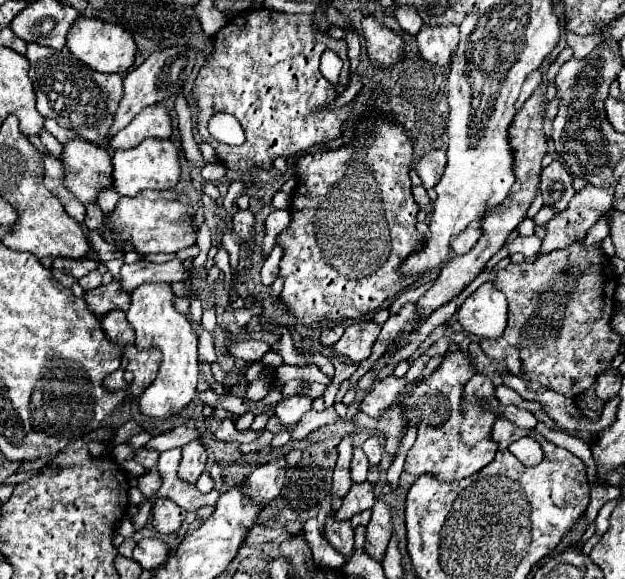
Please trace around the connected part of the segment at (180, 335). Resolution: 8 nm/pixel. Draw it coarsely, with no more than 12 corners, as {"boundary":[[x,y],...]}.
{"boundary":[[168,283],[126,311],[136,347],[162,351],[140,413],[166,421],[196,395],[198,337]]}

